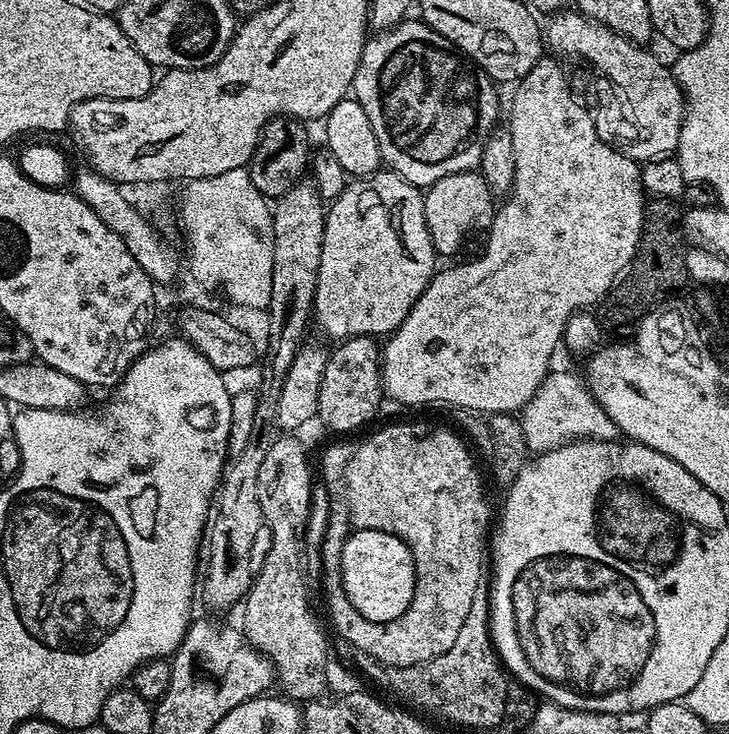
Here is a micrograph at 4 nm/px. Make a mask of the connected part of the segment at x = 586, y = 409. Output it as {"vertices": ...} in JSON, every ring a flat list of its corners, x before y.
{"vertices":[[558,368,550,370,539,384,534,396,518,416,528,449,531,453,549,452,573,439,613,440,618,429,601,404,593,398,583,379]]}

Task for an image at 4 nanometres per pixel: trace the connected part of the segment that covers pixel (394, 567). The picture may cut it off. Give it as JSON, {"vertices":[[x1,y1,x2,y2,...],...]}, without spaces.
{"vertices":[[358,528,349,535,346,546,342,548,338,584,339,580,344,587,343,599,354,602,354,610,358,610,362,618,370,618,370,622,390,622,406,614,414,598,414,558,402,538,382,530]]}

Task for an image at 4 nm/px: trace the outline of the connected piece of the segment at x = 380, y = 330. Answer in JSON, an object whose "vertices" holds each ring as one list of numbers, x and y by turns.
{"vertices":[[381,170,349,182,342,194,327,205,326,213,321,265,312,306,314,321,332,342,343,342,352,336,387,337,410,314,438,268,438,253,426,226,424,192,397,172]]}

